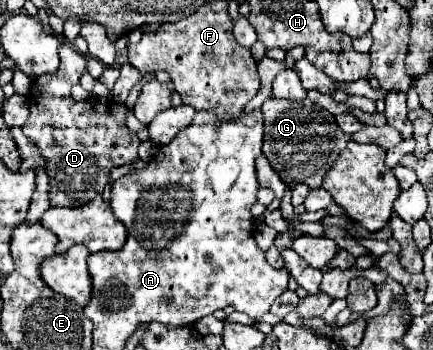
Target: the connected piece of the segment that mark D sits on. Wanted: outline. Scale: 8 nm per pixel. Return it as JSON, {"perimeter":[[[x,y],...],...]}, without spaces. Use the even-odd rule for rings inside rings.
{"perimeter":[[[61,45],[59,51],[61,65],[51,75],[41,75],[33,79],[31,93],[29,93],[29,119],[23,125],[23,133],[35,143],[39,153],[43,155],[47,163],[47,175],[49,175],[49,201],[51,207],[81,207],[83,203],[93,201],[95,195],[103,193],[103,187],[109,183],[109,173],[113,167],[129,165],[133,159],[137,159],[137,145],[139,139],[133,131],[127,129],[124,104],[118,103],[77,103],[71,97],[71,87],[79,83],[81,75],[87,73],[87,57],[75,51],[69,45]]]}

